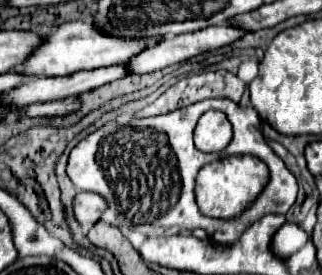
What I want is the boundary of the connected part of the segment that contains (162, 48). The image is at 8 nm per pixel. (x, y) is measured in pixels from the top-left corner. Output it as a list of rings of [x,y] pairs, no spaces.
[[[225,23],[225,25],[205,27],[205,29],[199,29],[199,31],[193,31],[193,33],[181,33],[181,35],[175,35],[175,37],[167,35],[161,43],[157,43],[157,47],[149,47],[149,51],[143,51],[141,55],[129,59],[129,67],[133,67],[133,73],[151,73],[151,71],[175,65],[175,63],[183,63],[183,61],[187,61],[187,59],[191,59],[195,55],[201,55],[201,53],[213,51],[213,49],[231,45],[233,41],[241,39],[247,33],[249,31],[245,31],[243,27],[235,27],[231,23]]]

